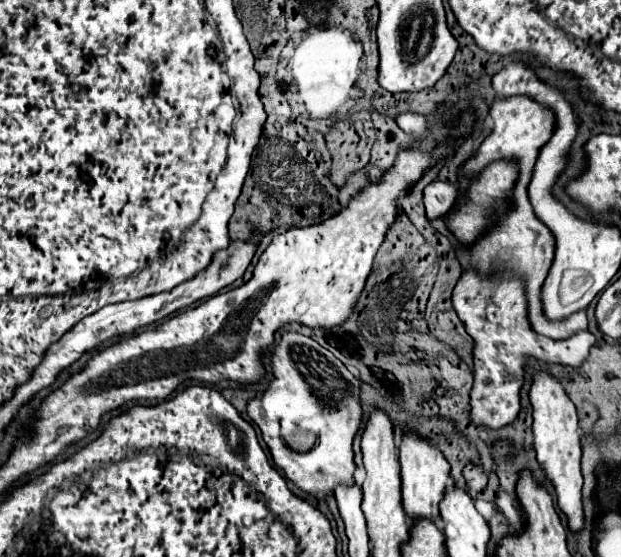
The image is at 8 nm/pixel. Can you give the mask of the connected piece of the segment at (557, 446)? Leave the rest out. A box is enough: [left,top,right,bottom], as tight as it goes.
[529,373,585,533]

